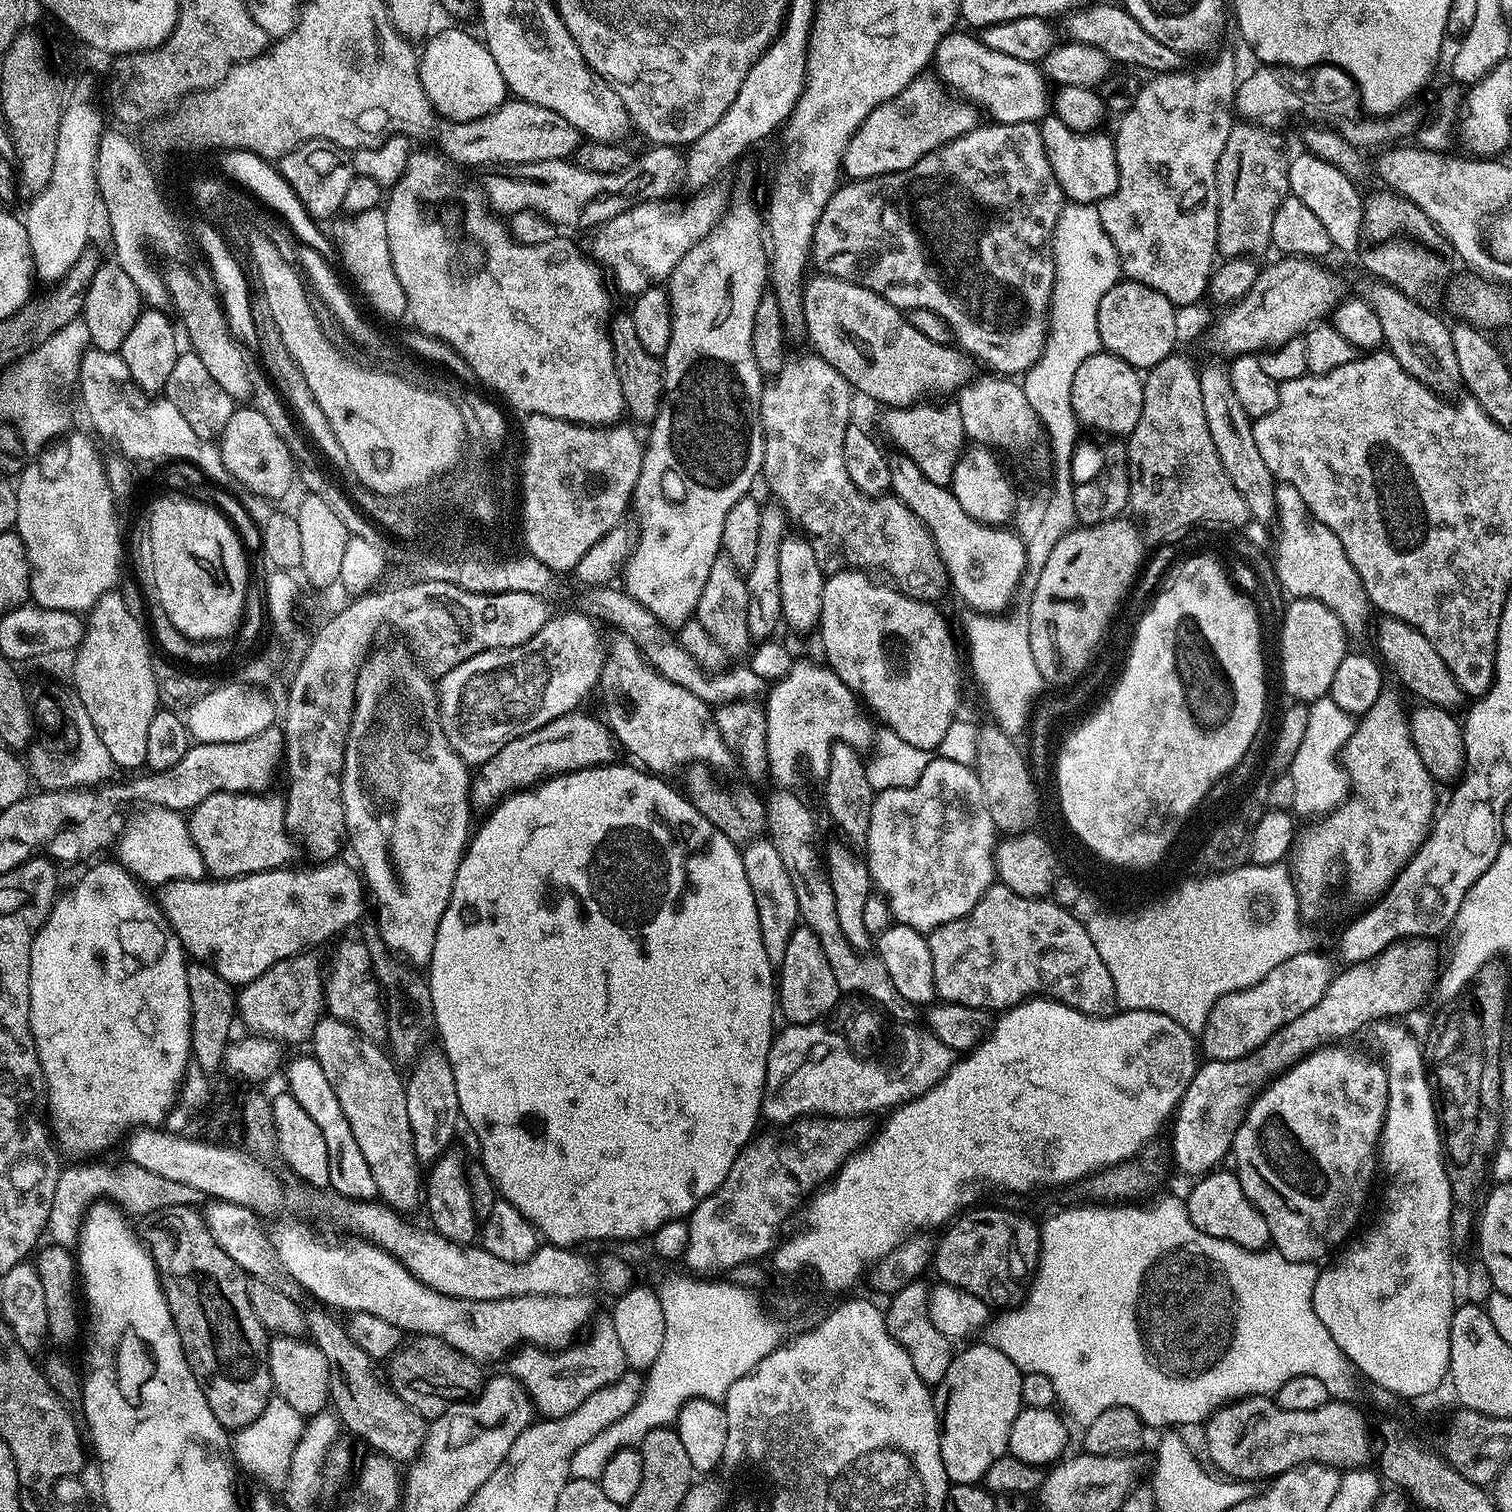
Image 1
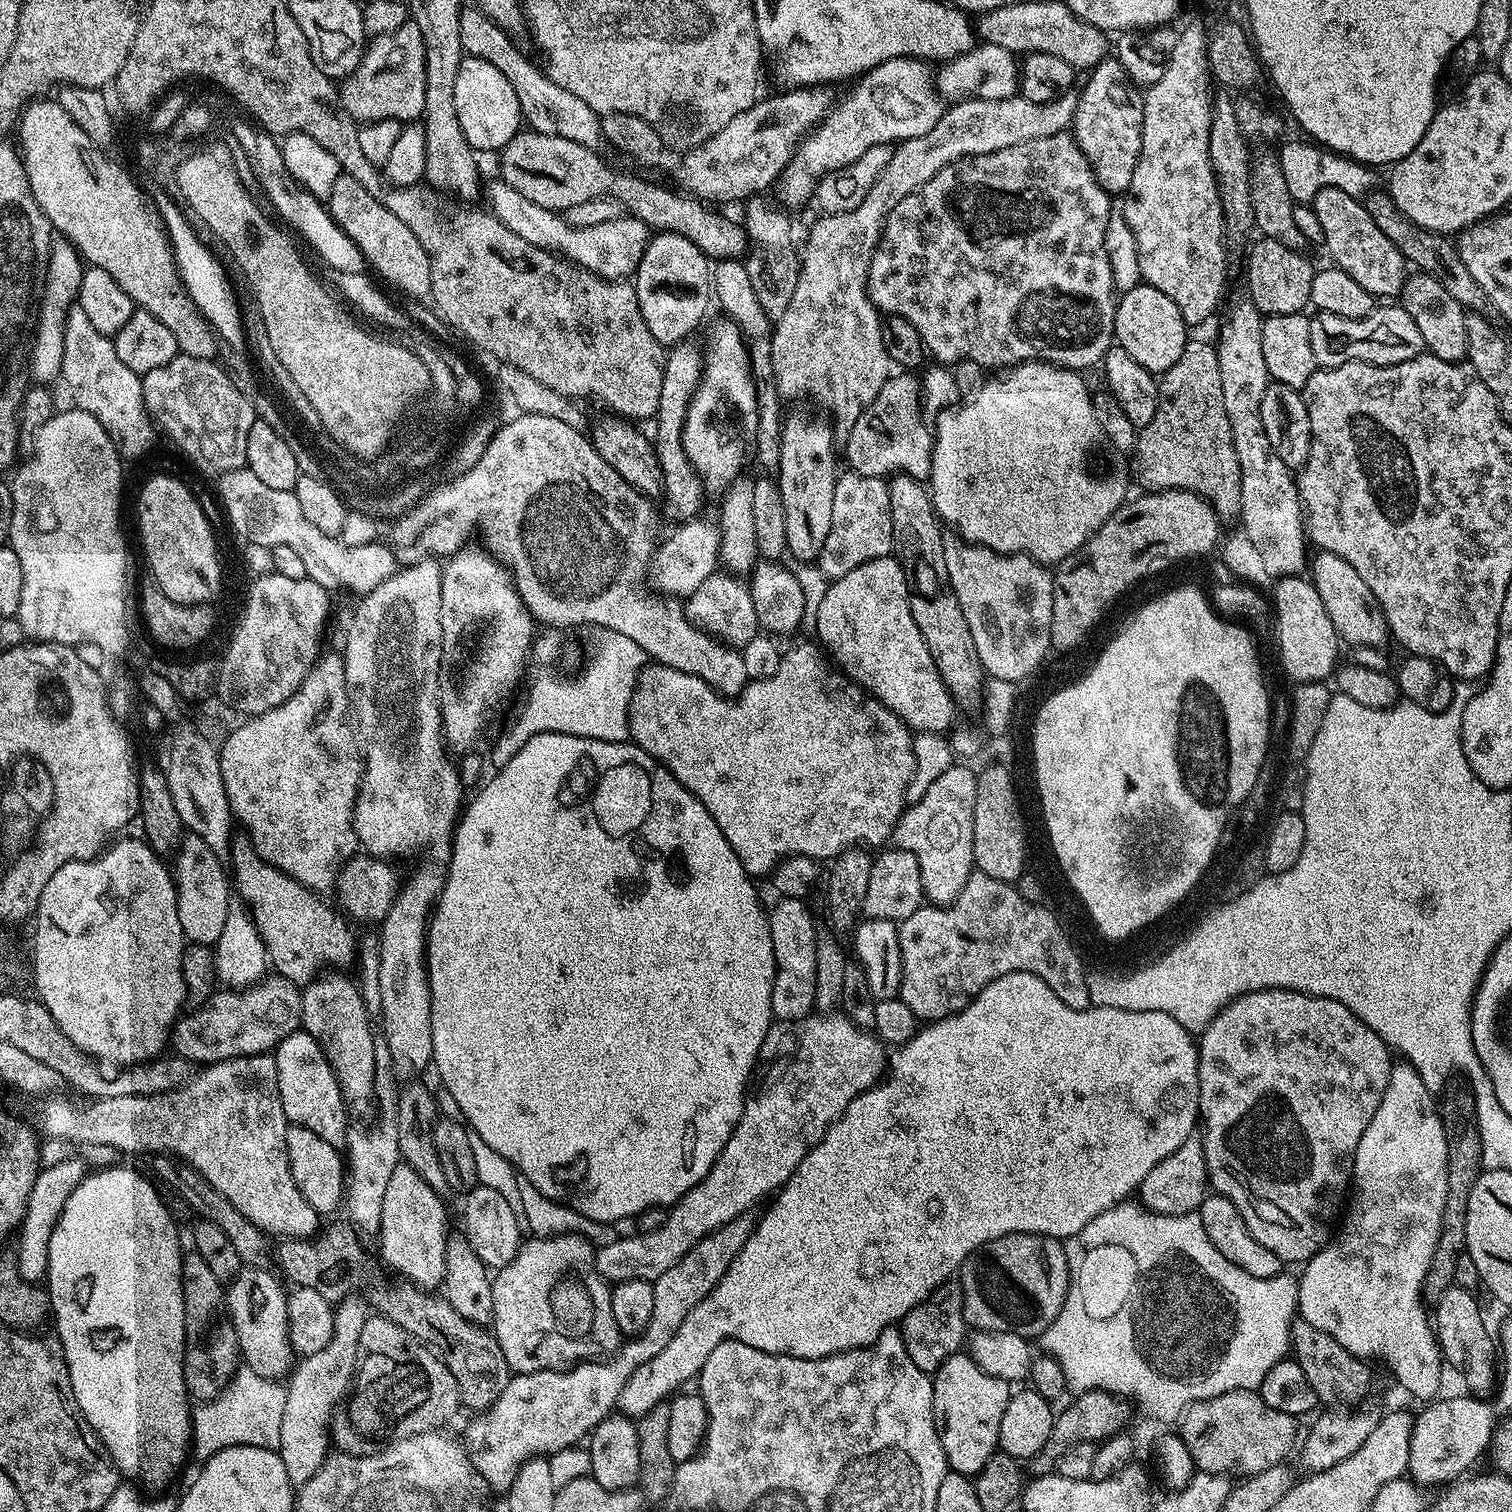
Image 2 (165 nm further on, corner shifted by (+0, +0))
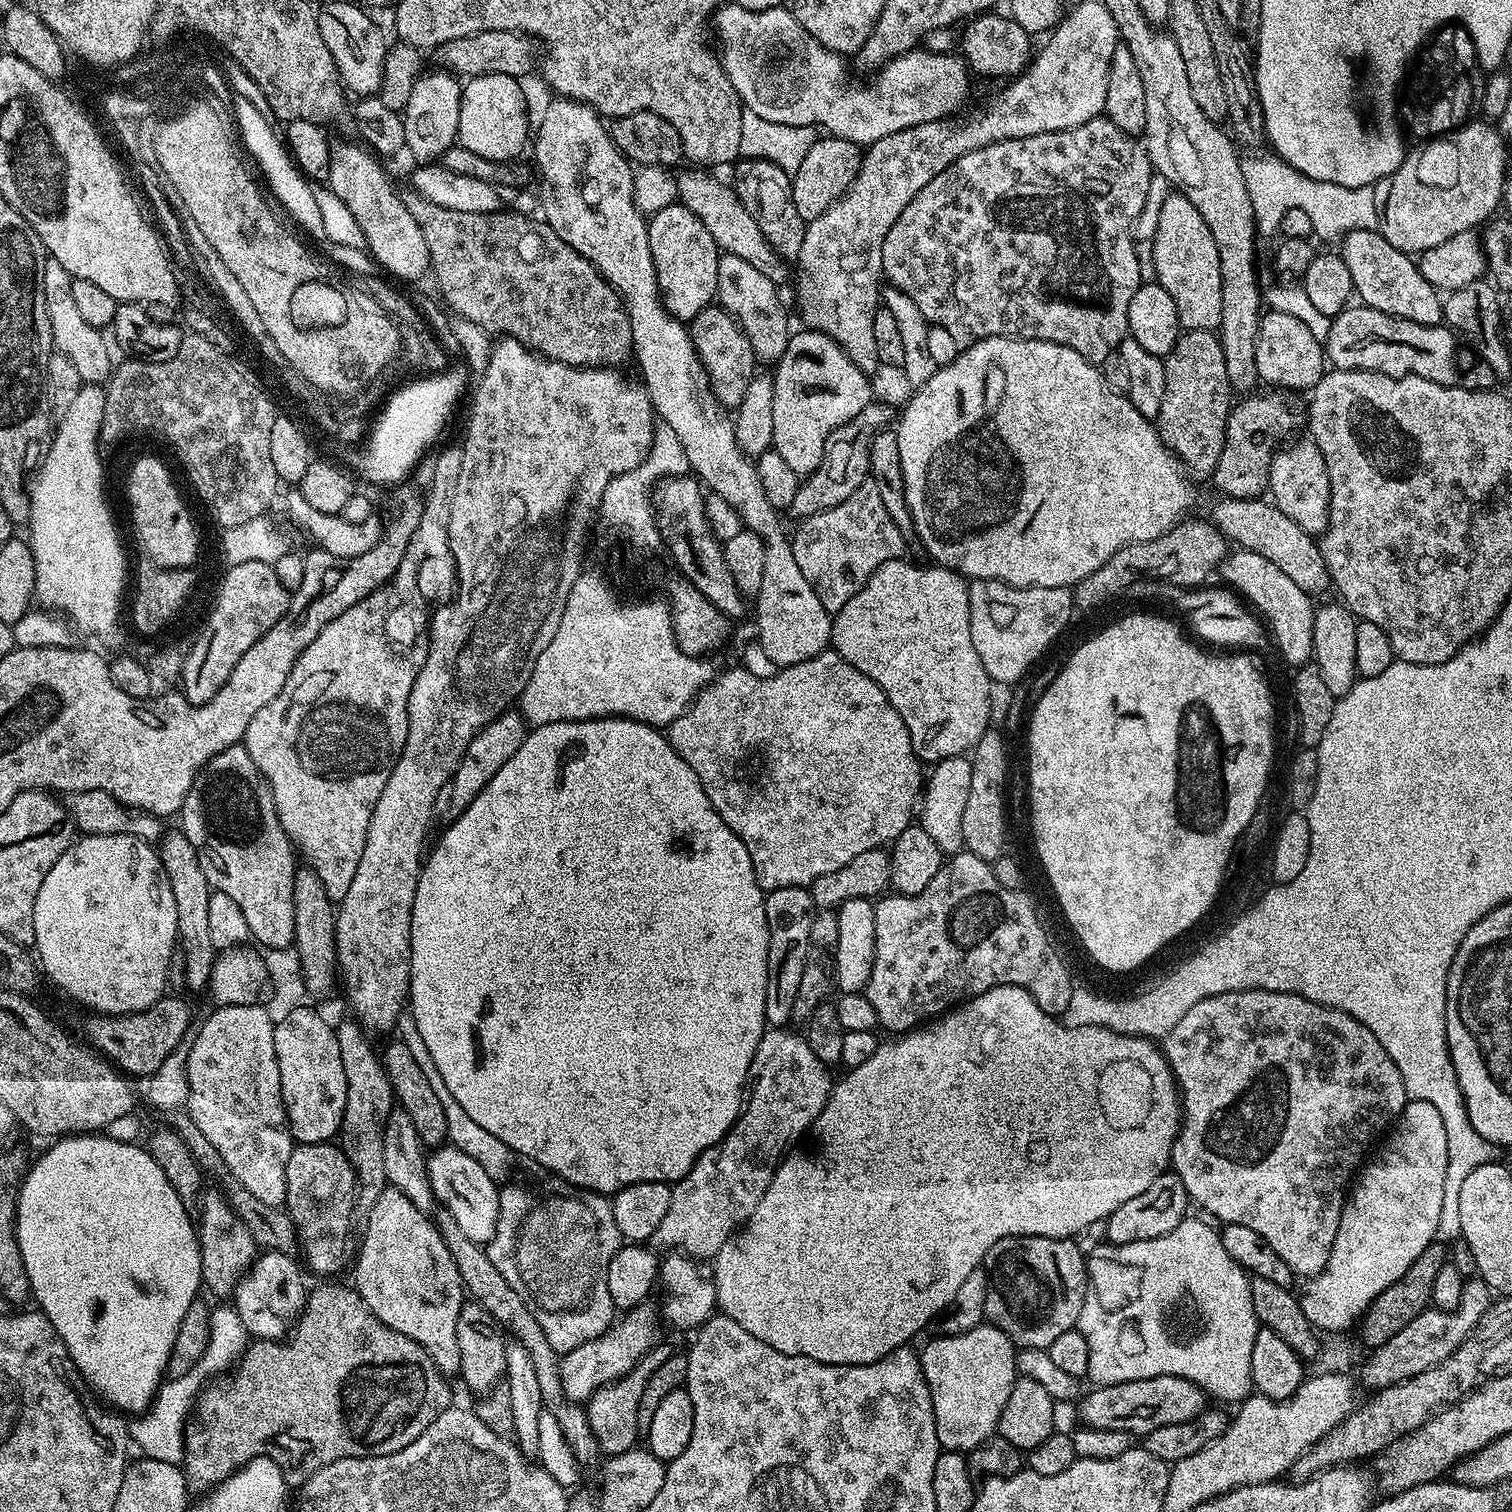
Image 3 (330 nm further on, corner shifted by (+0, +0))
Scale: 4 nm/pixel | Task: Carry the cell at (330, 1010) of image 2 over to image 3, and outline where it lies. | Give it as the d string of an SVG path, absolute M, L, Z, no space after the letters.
M299 867L294 878L295 934L293 943L299 954L301 972L309 995L329 997L338 984L336 962L336 915L334 902L326 894L324 883L315 871Z

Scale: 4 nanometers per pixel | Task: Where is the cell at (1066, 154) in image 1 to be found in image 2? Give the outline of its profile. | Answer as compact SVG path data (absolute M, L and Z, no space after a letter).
M1115 58L1103 59L1087 76L1084 90L1080 90L1077 97L1070 131L1082 154L1092 163L1100 185L1110 194L1124 194L1134 178L1134 166L1138 166L1138 154L1142 150L1140 128L1144 125L1144 97L1130 74L1126 74L1122 62Z

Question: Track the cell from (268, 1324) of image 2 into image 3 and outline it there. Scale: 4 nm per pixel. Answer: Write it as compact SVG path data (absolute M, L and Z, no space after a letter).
M219 1190L205 1191L199 1201L200 1220L198 1216L198 1235L200 1238L200 1261L203 1287L209 1288L216 1296L231 1297L236 1290L236 1283L244 1277L245 1272L252 1266L258 1255L258 1245L246 1230L246 1222L234 1214L228 1199Z

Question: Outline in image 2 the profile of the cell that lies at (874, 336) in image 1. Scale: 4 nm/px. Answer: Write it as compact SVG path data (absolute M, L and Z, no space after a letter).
M521 130L516 133L514 138L510 138L510 142L506 147L500 149L498 153L498 159L500 159L500 172L498 172L499 179L505 180L510 186L514 186L514 190L518 190L518 194L523 194L525 198L530 198L530 202L538 202L538 206L548 208L552 212L565 213L570 206L578 206L578 202L586 202L590 198L598 198L599 196L608 196L612 200L617 200L621 209L627 210L636 219L640 220L643 224L648 225L649 229L656 232L673 232L674 234L682 234L682 238L690 238L690 242L694 242L694 246L698 246L698 250L702 250L705 256L711 258L713 261L719 262L721 260L740 260L741 257L749 251L750 241L748 239L748 233L744 230L743 223L737 222L736 224L732 220L727 220L724 216L719 216L716 212L711 212L711 207L708 207L705 203L702 203L699 199L693 198L688 194L680 194L671 192L668 188L662 188L658 184L654 184L652 181L642 180L638 176L631 176L628 172L615 172L612 168L607 168L604 165L604 160L600 157L601 153L594 148L587 148L582 146L578 142L570 142L570 138L562 138L561 136L555 136L554 134L542 134L541 132L533 132L531 130Z

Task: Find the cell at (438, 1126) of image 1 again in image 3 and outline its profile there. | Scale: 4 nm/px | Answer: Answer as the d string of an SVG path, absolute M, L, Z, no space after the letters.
M391 1186L385 1187L384 1192L378 1194L378 1202L374 1202L374 1206L367 1209L366 1216L368 1216L368 1221L364 1224L364 1237L360 1240L360 1253L356 1256L356 1281L354 1281L354 1287L356 1293L360 1295L360 1301L390 1330L394 1330L398 1334L406 1334L406 1338L418 1342L418 1346L422 1346L422 1350L426 1350L426 1354L434 1362L434 1366L439 1372L445 1374L459 1373L460 1355L458 1354L458 1338L456 1335L458 1334L458 1314L466 1303L466 1293L462 1278L458 1274L458 1266L454 1266L454 1258L450 1254L446 1242L440 1237L439 1229L436 1228L435 1223L427 1213L418 1210L417 1206L414 1206L414 1203L410 1202L405 1194Z

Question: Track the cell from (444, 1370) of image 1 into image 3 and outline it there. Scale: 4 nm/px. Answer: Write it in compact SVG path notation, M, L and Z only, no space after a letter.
M336 1282L321 1283L324 1284L321 1288L316 1288L313 1292L311 1289L307 1293L304 1310L295 1321L290 1332L290 1338L283 1340L253 1339L244 1349L243 1356L236 1361L230 1374L209 1383L203 1389L202 1395L194 1405L188 1427L184 1430L184 1462L182 1467L189 1485L195 1491L197 1488L197 1493L204 1494L215 1488L217 1484L221 1484L226 1478L230 1478L236 1471L252 1461L255 1456L270 1457L282 1470L284 1480L288 1485L299 1486L305 1484L319 1468L325 1468L327 1464L335 1460L350 1458L351 1456L385 1456L410 1446L410 1442L414 1442L414 1438L418 1438L422 1434L422 1430L426 1430L424 1424L430 1426L428 1420L434 1422L432 1416L438 1418L438 1414L442 1414L446 1409L453 1407L452 1392L448 1389L447 1382L444 1381L447 1380L445 1373L438 1371L434 1362L426 1354L426 1350L422 1350L422 1346L418 1346L418 1342L406 1338L406 1334L398 1334L385 1326L360 1301L360 1295L356 1293L355 1287L348 1285L347 1288L344 1284L332 1283Z

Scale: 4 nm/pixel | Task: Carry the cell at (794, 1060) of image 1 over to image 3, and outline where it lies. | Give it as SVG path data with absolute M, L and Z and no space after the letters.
M770 1028L759 1040L748 1071L746 1099L739 1119L717 1148L707 1148L692 1169L672 1184L670 1211L662 1218L658 1230L654 1230L650 1241L653 1249L668 1248L664 1250L682 1252L701 1262L711 1261L732 1233L750 1218L754 1206L762 1202L762 1194L766 1194L766 1186L770 1186L786 1153L811 1131L812 1124L831 1096L834 1080L830 1078L829 1067L812 1052L807 1039L788 1031L786 1028Z

